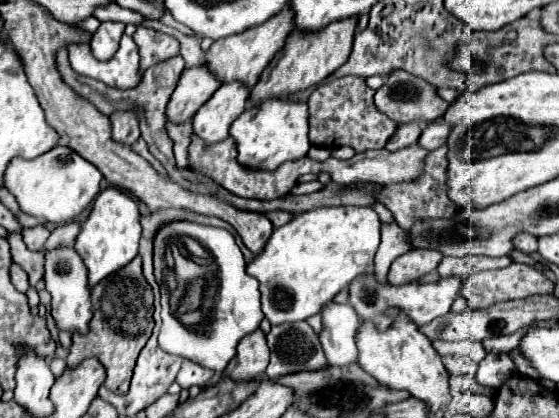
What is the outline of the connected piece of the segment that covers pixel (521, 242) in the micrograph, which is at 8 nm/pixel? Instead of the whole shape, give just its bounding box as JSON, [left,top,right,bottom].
[512,233,538,253]

